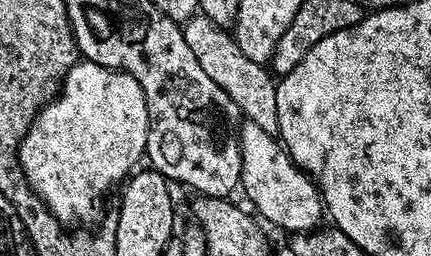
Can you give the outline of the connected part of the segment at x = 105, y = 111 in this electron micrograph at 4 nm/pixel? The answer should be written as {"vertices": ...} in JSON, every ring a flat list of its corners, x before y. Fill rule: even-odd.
{"vertices":[[82,60,69,70,65,80,56,96,42,109,39,116,33,121,33,126,27,131,27,135,21,141,21,150,17,153,17,158,21,161,21,170,25,172,25,178,29,181,29,186,37,192,43,199,45,206,53,212,55,219,66,227,93,227,100,222,103,216,103,204,101,200,112,191,113,185,120,186,134,172,137,160,145,157,145,144,147,143,147,131,149,130,149,112,147,111,147,99,143,95,143,87,131,75,120,73,117,69,108,69,102,65,97,65,93,61]]}

